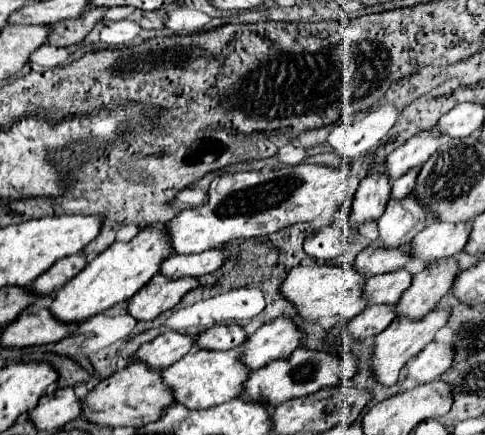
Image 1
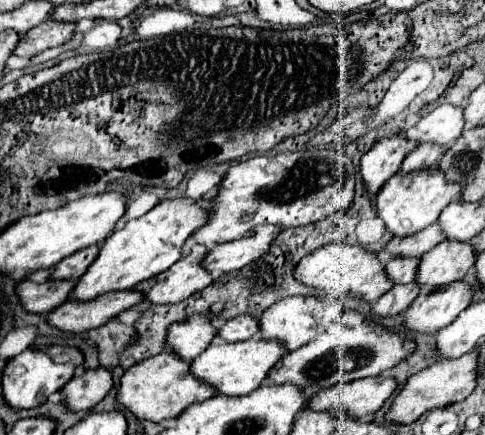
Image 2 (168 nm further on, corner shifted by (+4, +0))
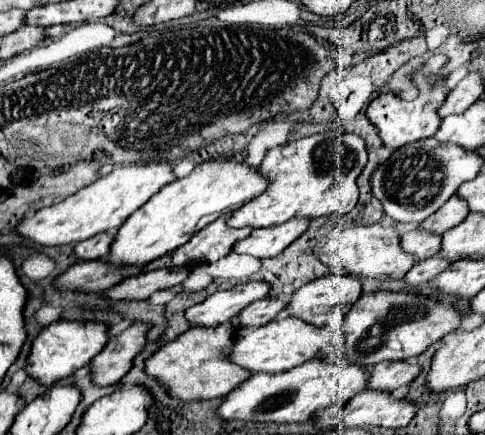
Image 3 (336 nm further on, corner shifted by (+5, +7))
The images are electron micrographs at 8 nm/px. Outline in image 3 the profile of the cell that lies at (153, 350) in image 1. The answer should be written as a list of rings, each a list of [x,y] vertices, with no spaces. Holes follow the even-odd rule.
[[[249,281],[239,283],[231,289],[221,289],[207,297],[203,303],[193,305],[187,311],[187,319],[199,327],[213,327],[219,323],[227,323],[241,313],[247,305],[269,297],[271,285],[265,281]]]

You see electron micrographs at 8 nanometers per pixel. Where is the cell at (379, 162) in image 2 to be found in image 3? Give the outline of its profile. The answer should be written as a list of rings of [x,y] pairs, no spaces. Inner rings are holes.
[[[433,55],[431,59],[427,59],[415,73],[411,73],[411,81],[413,87],[417,91],[417,95],[413,99],[403,99],[401,95],[387,91],[381,93],[379,97],[375,97],[369,107],[367,107],[367,119],[377,127],[383,145],[387,145],[389,149],[399,149],[401,145],[413,143],[417,139],[423,137],[433,137],[435,131],[441,125],[441,117],[437,113],[437,109],[445,103],[447,95],[451,93],[451,87],[447,85],[447,73],[445,73],[445,63],[447,57],[445,55]]]

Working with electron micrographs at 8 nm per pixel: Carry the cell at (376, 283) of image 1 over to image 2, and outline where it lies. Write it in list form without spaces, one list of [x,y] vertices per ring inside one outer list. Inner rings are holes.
[[[390,258],[384,268],[392,284],[408,284],[410,280],[414,280],[416,266],[418,266],[418,260],[414,258]]]

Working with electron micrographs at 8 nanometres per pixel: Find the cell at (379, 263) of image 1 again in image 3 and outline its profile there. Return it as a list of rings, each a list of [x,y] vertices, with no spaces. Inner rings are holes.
[[[453,195],[437,213],[433,213],[433,217],[427,217],[421,223],[421,227],[443,235],[447,229],[459,225],[467,215],[469,215],[469,205],[465,203],[465,199]]]

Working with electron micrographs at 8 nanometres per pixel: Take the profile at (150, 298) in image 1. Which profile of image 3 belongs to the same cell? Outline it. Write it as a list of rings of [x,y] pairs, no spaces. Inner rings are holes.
[[[227,215],[227,217],[219,217],[217,221],[213,221],[211,225],[207,225],[205,229],[201,229],[201,231],[197,231],[185,245],[181,245],[181,249],[175,249],[173,253],[167,253],[165,257],[159,257],[157,261],[151,261],[143,271],[151,271],[151,269],[161,269],[161,267],[179,267],[179,265],[191,265],[191,263],[195,263],[195,261],[217,261],[217,259],[221,259],[221,257],[225,257],[231,249],[233,249],[233,245],[237,243],[237,241],[241,241],[241,239],[245,239],[253,229],[251,227],[243,227],[243,229],[231,229],[229,225],[227,225],[227,219],[229,219],[231,215]]]

